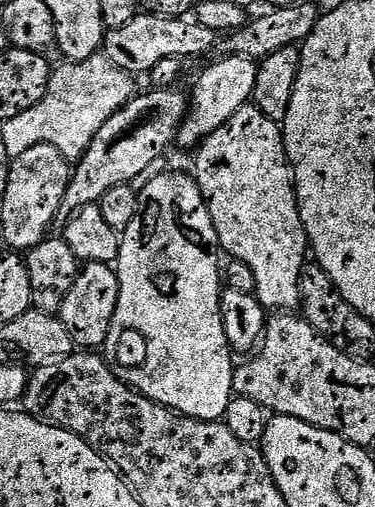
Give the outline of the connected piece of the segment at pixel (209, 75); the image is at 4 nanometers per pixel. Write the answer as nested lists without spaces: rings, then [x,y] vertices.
[[[243,55],[222,57],[219,63],[212,64],[199,77],[198,84],[194,87],[194,96],[189,96],[186,119],[178,130],[177,146],[197,148],[205,143],[208,136],[225,127],[238,110],[253,100],[257,76],[258,63]]]

